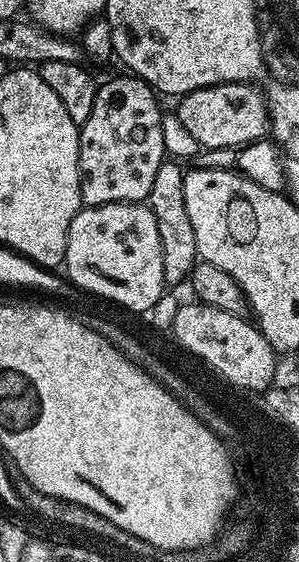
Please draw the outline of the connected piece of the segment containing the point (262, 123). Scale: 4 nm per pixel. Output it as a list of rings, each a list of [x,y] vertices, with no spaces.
[[[230,81],[224,85],[210,85],[204,89],[195,89],[191,93],[182,94],[178,98],[177,112],[181,123],[185,123],[185,131],[193,135],[196,146],[204,150],[227,148],[235,149],[250,144],[253,141],[264,140],[269,133],[269,114],[267,99],[262,92],[255,90],[256,86],[241,81]]]

